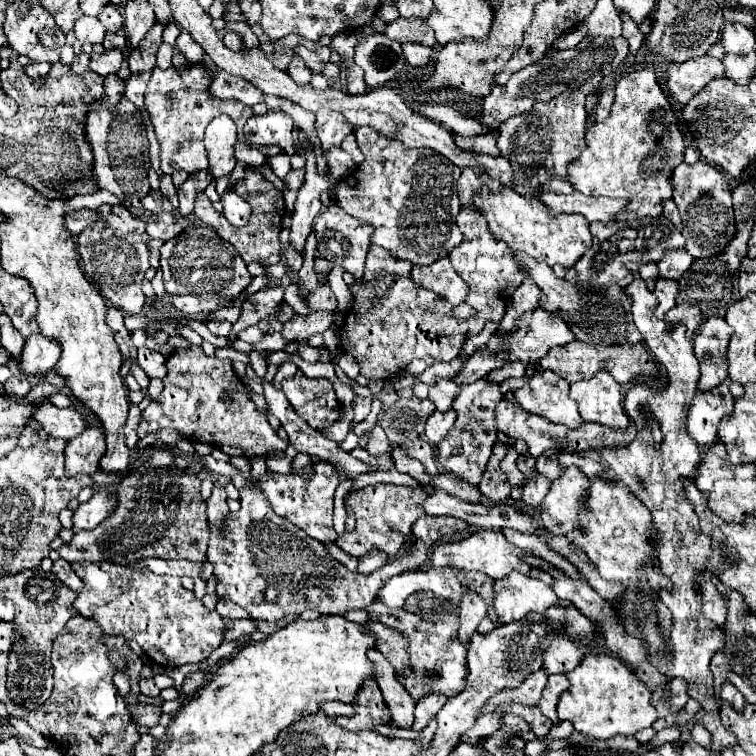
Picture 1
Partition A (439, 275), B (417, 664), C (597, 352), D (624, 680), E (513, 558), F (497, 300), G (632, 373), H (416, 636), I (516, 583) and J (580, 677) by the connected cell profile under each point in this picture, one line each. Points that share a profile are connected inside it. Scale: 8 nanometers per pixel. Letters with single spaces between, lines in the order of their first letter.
A
B H
C G
D J
E
F
I

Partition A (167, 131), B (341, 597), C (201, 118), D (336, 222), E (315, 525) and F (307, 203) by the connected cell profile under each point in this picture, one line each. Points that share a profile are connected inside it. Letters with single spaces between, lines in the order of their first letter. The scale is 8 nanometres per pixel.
A C
B
D
E
F

